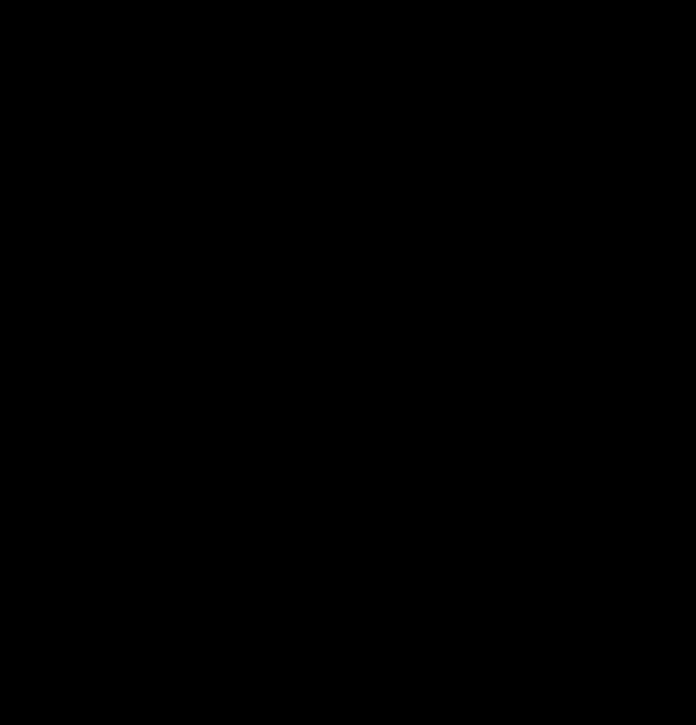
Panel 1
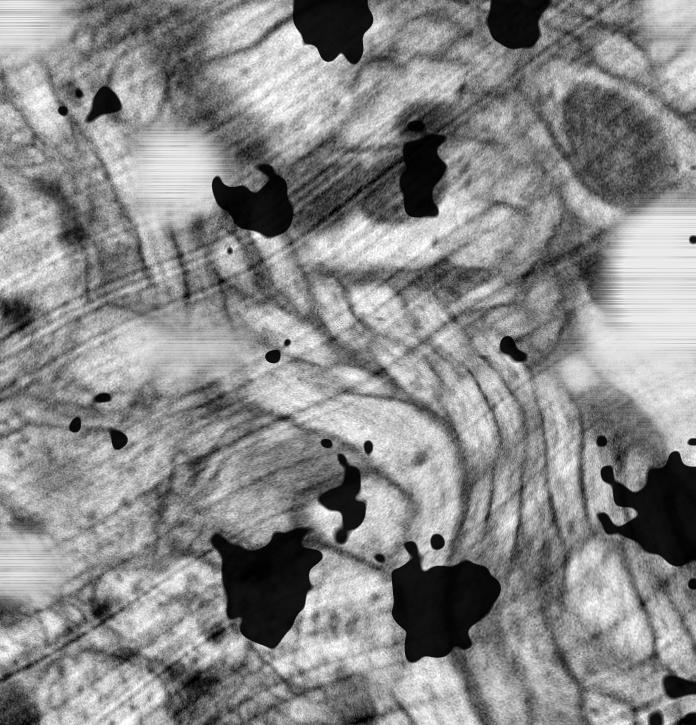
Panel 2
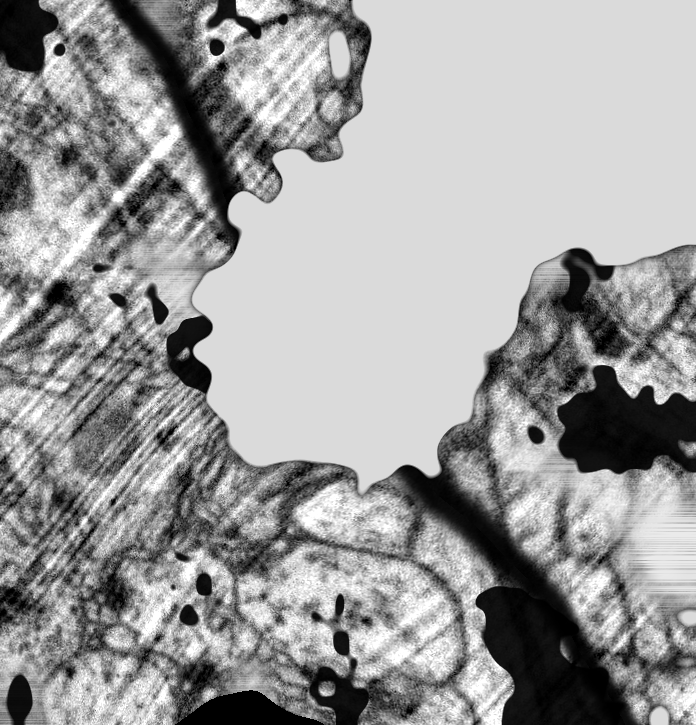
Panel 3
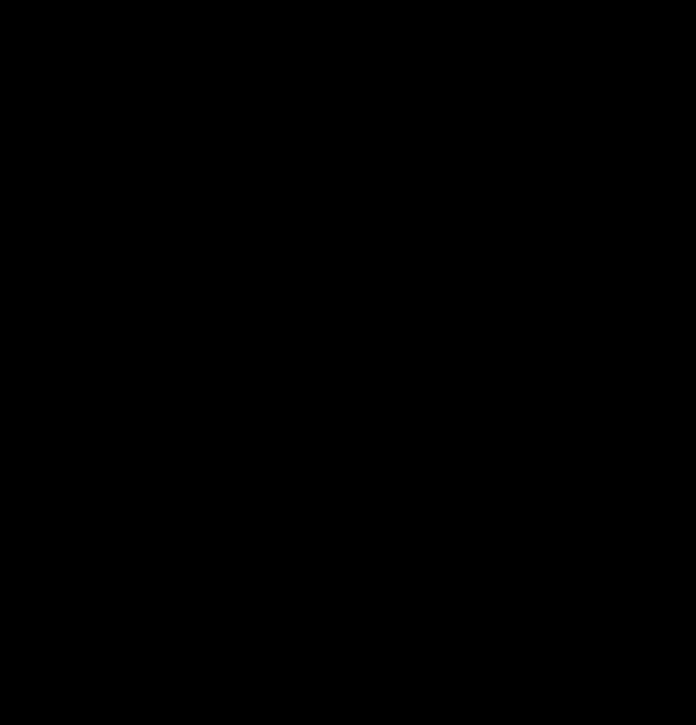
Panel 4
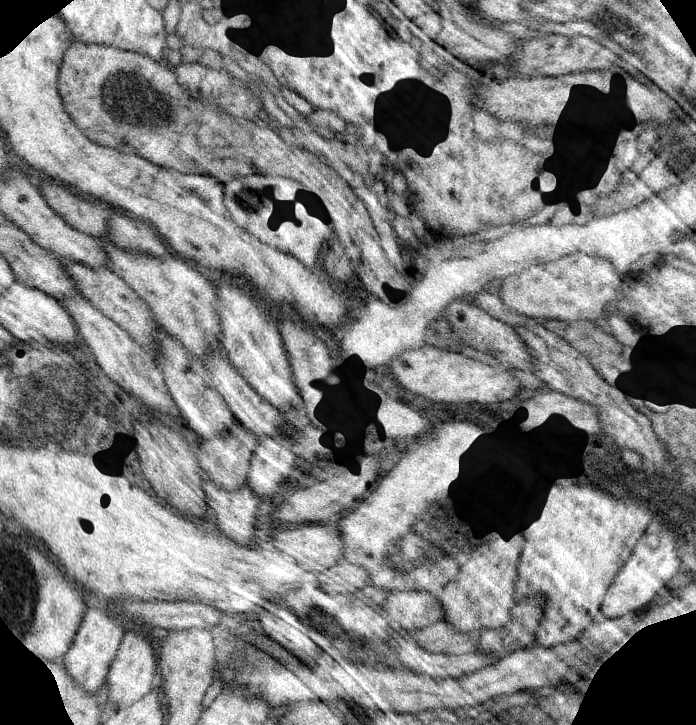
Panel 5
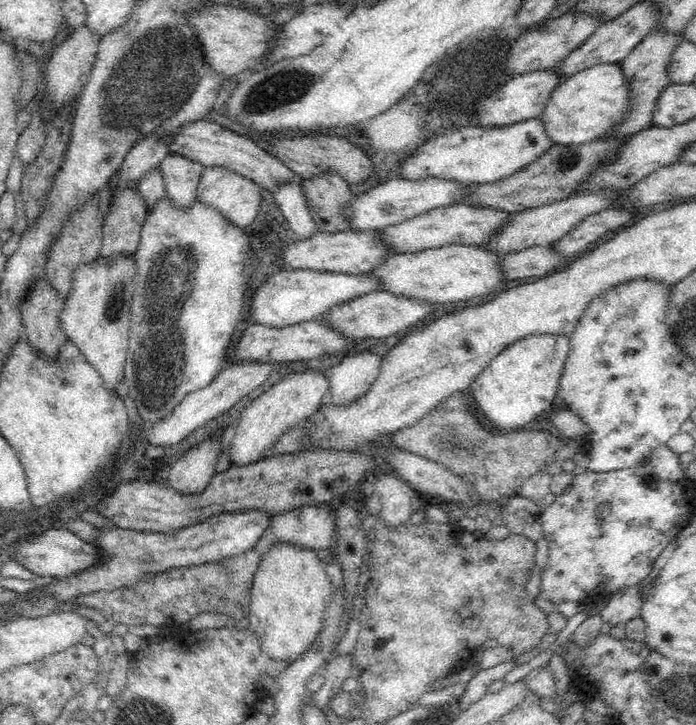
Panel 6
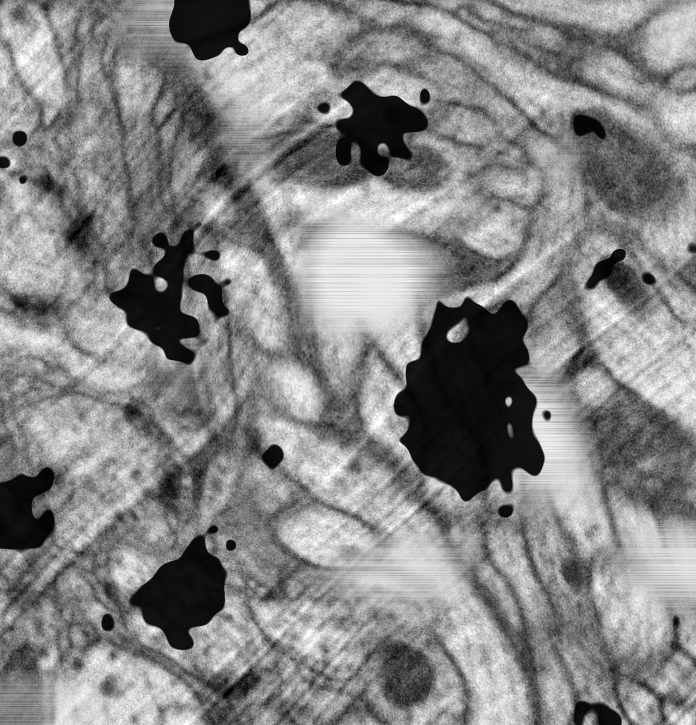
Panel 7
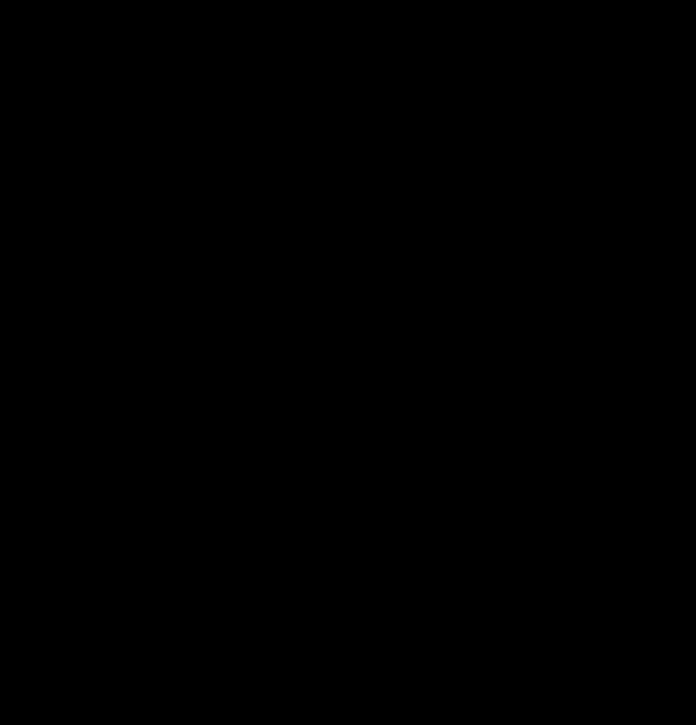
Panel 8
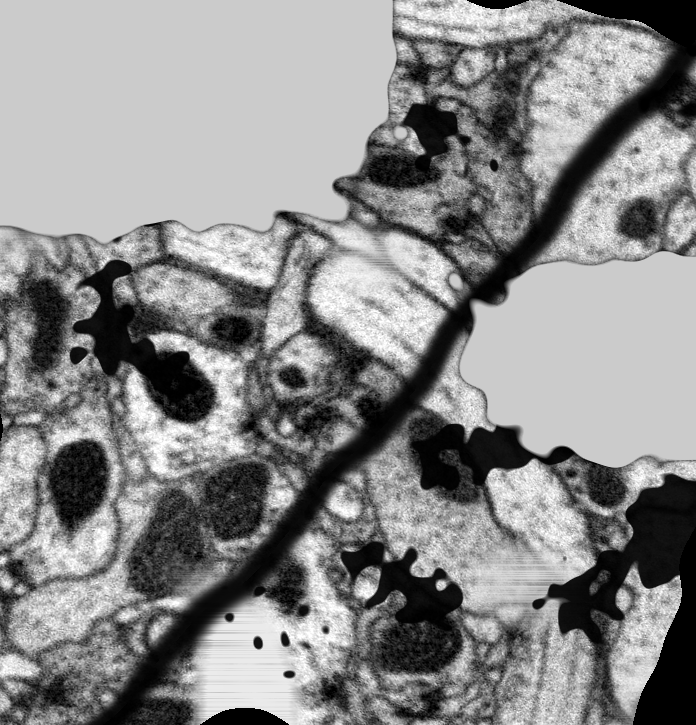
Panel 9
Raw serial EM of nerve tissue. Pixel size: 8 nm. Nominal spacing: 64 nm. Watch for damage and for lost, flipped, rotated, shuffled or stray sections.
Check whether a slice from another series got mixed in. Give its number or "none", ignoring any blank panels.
9

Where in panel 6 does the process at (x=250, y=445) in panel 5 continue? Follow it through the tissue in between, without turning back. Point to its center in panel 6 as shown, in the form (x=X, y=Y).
(x=326, y=193)

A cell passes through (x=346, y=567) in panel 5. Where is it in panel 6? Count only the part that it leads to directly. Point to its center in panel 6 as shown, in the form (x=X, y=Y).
(x=183, y=173)

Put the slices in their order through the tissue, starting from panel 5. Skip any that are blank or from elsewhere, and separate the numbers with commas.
5, 7, 6, 2, 3

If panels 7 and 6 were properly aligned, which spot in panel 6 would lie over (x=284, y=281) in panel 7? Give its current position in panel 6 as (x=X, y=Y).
(x=272, y=385)

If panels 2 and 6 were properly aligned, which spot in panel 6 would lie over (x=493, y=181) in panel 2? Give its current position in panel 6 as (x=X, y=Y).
(x=179, y=192)

